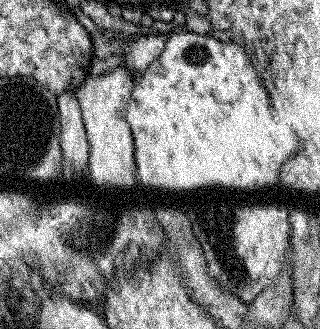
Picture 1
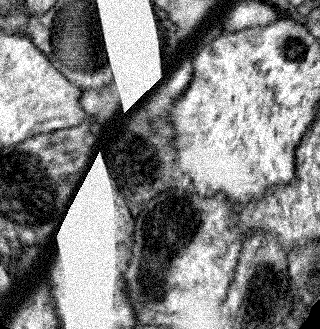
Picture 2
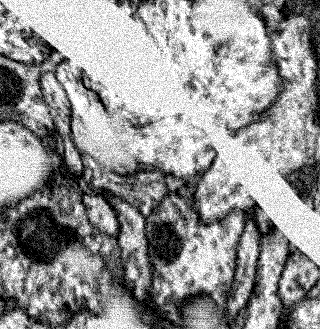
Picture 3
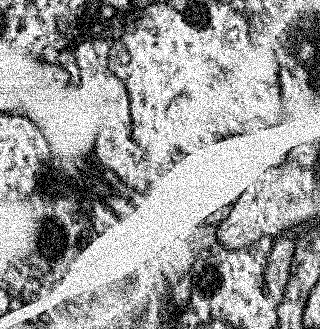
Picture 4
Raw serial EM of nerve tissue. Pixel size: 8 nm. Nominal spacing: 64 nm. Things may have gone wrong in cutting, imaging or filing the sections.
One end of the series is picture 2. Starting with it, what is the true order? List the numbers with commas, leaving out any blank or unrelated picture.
2, 1, 3, 4

